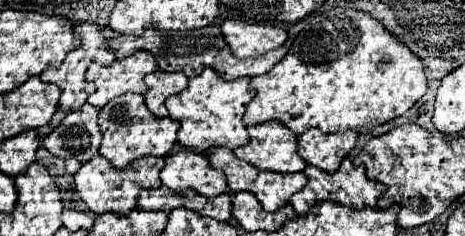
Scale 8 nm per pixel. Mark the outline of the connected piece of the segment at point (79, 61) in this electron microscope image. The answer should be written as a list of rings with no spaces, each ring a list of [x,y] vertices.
[[[81,23],[79,27],[75,27],[75,33],[77,33],[77,37],[81,39],[81,45],[65,57],[65,61],[61,63],[61,67],[57,67],[57,69],[47,67],[47,69],[39,75],[41,81],[53,83],[53,85],[57,85],[57,87],[61,89],[59,109],[63,109],[63,111],[77,111],[77,109],[81,109],[81,105],[87,103],[87,97],[95,91],[95,85],[85,81],[85,71],[87,71],[87,67],[89,67],[91,63],[111,65],[111,63],[115,61],[111,49],[107,47],[107,37],[105,37],[95,25],[91,25],[91,23]]]

